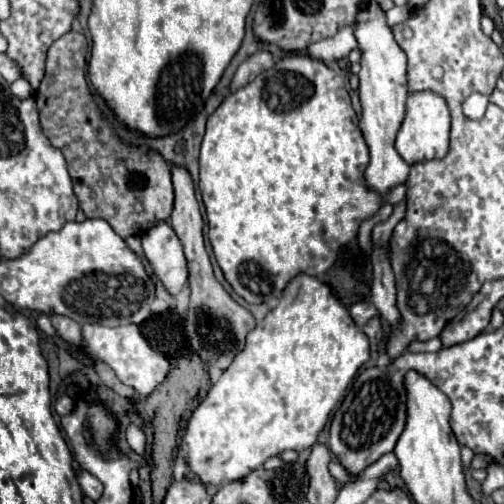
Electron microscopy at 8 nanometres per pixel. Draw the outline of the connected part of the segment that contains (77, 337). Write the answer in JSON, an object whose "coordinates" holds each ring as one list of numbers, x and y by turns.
{"coordinates":[[53,315,51,321,53,321,53,327,57,329,57,333,61,335,61,339,65,339,71,345,81,345,81,325,79,323,75,323,73,319,63,317,63,315]]}

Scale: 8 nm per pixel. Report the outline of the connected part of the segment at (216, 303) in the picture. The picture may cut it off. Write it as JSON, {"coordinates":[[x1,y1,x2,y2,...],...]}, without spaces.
{"coordinates":[[173,167,171,173,173,173,173,187,175,187,175,207,171,213,171,227,177,233,185,251,185,259,189,267,189,287,191,287,185,333,189,337,189,345,193,353,201,357,207,371,223,373,231,365,233,357,245,347,245,337,255,327,255,319,245,307,241,307,231,299,231,295,223,289,223,285,213,275,213,267,203,241,203,219,199,213,193,181,189,173,181,167]]}

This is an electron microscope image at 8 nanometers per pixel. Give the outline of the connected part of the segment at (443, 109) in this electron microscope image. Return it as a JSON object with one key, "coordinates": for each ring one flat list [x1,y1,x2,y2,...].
{"coordinates":[[431,91,411,93,407,99,407,113,403,125,397,133,395,149,409,165,431,161,431,159,443,159,449,153,449,129,451,129,451,119,443,97]]}

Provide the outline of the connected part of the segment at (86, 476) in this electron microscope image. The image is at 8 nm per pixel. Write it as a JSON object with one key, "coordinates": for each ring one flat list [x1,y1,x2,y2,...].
{"coordinates":[[79,469,79,473,77,473,77,479,79,479,79,485,81,485,81,489,83,489,83,493,87,495,87,497,91,497,93,501,97,501,99,497,101,497,101,493,103,493,103,485,101,485,101,481,97,479,97,477,93,477,87,469]]}

